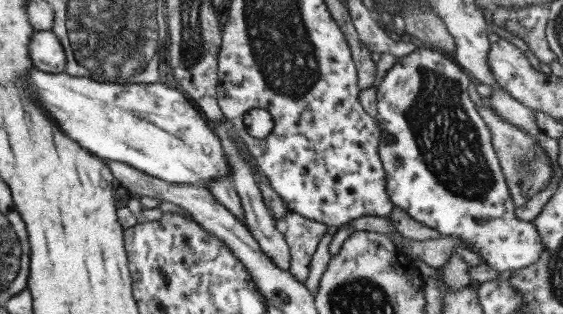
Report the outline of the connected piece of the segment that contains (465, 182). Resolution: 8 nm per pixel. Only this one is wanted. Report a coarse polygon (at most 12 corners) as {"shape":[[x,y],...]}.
{"shape":[[452,56],[376,89],[387,194],[503,272],[539,261]]}

